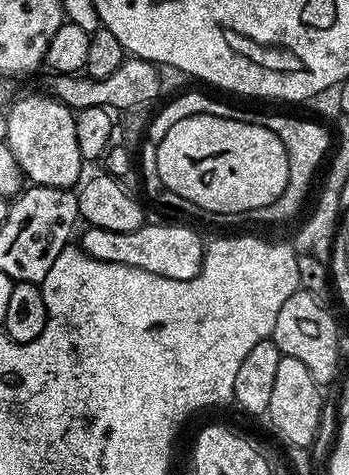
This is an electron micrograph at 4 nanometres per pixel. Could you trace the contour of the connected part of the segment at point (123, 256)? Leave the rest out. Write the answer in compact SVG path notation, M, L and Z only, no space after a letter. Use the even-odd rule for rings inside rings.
M155 222L139 226L133 232L109 232L109 228L87 226L84 234L78 235L78 245L84 254L93 260L101 260L109 264L125 264L129 268L141 268L145 272L153 272L157 276L165 276L169 280L193 280L201 272L205 238L202 238L191 226L174 226L171 222Z

